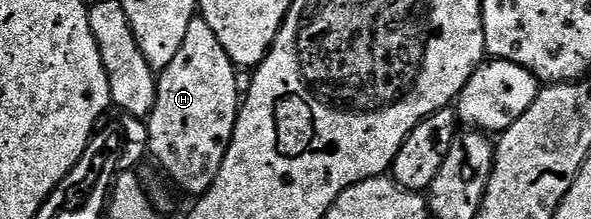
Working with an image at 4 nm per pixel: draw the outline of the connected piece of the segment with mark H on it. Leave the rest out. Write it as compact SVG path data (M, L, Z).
M196 18L188 22L188 34L184 34L184 42L180 42L176 58L172 58L172 62L168 62L168 66L161 69L157 77L158 96L148 117L148 152L151 157L155 156L159 166L192 196L202 195L209 190L212 182L216 182L216 174L220 174L224 154L228 154L240 107L237 74L239 75L236 65L228 58L224 46L220 46L220 38L212 34L212 26L208 26L208 22L201 18Z

